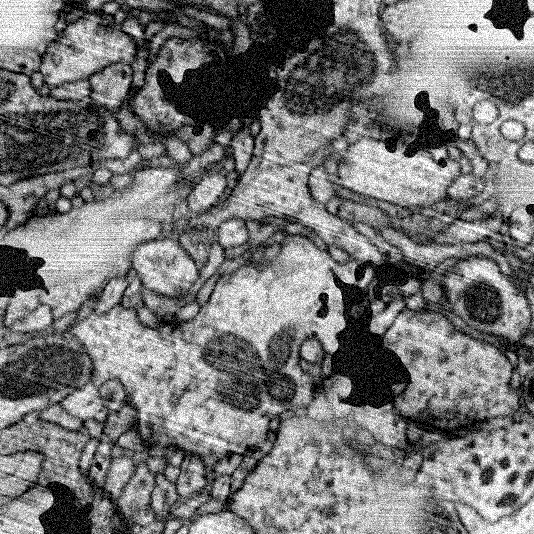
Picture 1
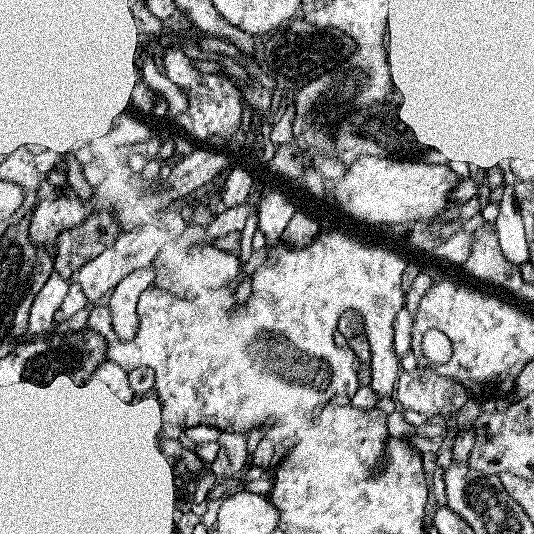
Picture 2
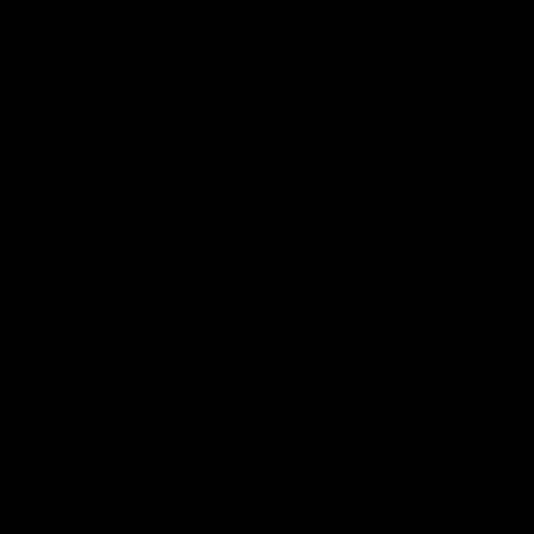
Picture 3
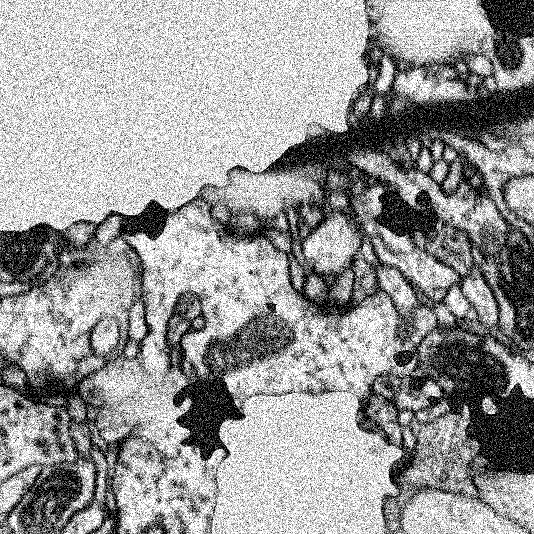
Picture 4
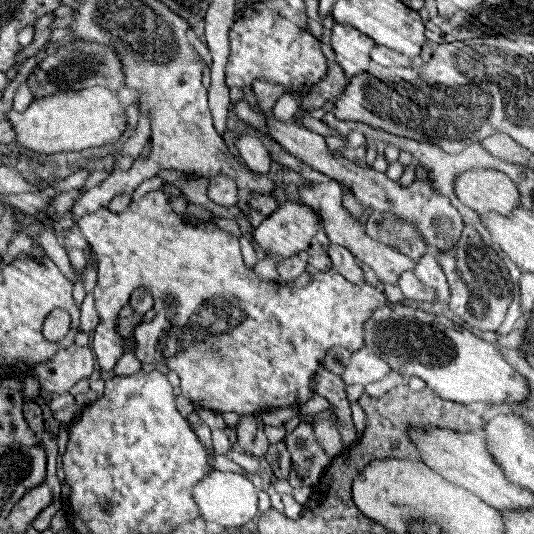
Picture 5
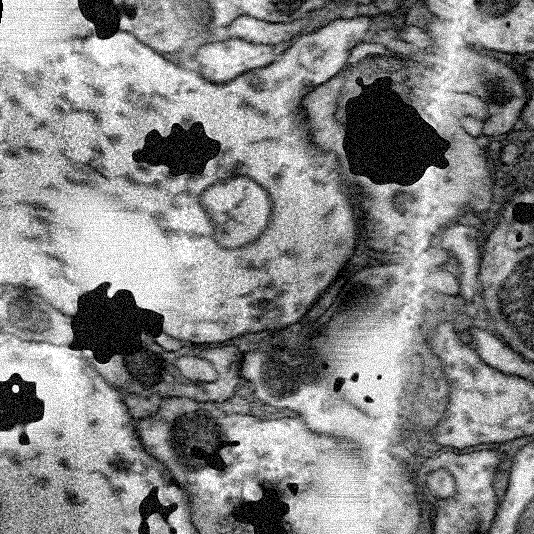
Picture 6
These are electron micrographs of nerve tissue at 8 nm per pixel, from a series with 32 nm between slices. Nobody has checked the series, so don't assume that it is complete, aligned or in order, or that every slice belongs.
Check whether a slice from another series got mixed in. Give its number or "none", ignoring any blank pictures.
6

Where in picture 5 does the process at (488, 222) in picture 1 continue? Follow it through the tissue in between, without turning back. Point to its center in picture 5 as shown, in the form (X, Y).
(4, 180)

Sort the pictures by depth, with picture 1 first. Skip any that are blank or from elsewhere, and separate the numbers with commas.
1, 5, 4, 2

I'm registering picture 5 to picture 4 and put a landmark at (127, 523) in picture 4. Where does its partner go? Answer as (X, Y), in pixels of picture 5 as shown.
(79, 499)

